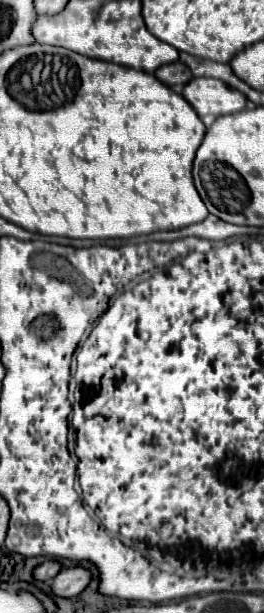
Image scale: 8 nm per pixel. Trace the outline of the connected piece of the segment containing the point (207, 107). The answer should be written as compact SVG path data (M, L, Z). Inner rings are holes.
M193 78L191 82L185 84L183 96L199 116L235 114L243 110L247 104L245 94L217 78Z

